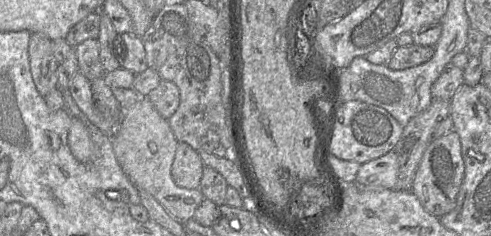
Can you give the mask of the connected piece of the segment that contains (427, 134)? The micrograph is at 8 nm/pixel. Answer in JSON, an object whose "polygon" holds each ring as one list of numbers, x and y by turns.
{"polygon":[[433,100,423,111,412,117,403,128,402,136,394,148,398,160,398,187,410,190,423,158,441,121,450,116,451,101]]}

